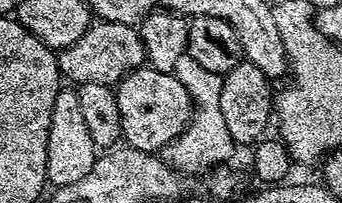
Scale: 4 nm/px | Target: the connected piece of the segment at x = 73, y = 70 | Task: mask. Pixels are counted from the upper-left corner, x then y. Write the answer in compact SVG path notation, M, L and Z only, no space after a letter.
M98 20L92 22L91 27L83 33L79 41L73 45L67 46L63 51L58 52L56 56L60 74L67 80L73 81L72 84L105 84L114 86L130 70L142 66L146 60L144 53L144 43L140 39L138 30L133 25L121 25L120 22L105 22Z

